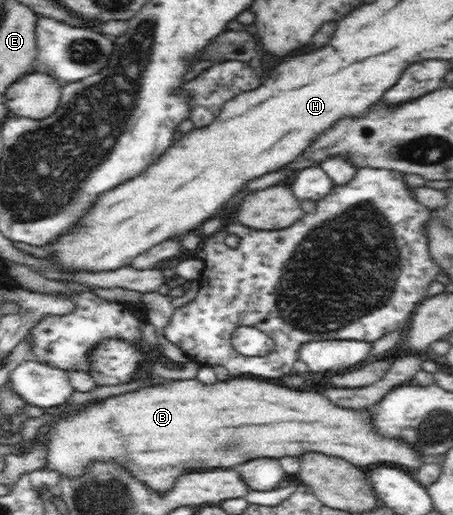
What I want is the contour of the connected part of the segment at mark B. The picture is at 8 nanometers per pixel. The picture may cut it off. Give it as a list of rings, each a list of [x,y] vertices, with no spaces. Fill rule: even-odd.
[[[234,378],[216,384],[176,380],[164,386],[148,386],[122,396],[110,396],[92,408],[77,406],[67,415],[49,422],[48,427],[48,460],[44,468],[55,470],[61,476],[78,476],[74,472],[80,468],[80,460],[88,460],[88,456],[112,456],[116,462],[124,460],[130,470],[140,468],[140,476],[144,476],[144,480],[148,480],[152,489],[158,492],[169,491],[184,472],[230,469],[254,459],[298,458],[308,452],[334,456],[354,466],[390,462],[416,470],[425,462],[421,460],[419,452],[412,452],[412,448],[400,448],[400,444],[380,444],[380,440],[376,440],[376,436],[372,436],[372,432],[360,424],[360,412],[356,410],[338,408],[318,392],[298,392],[250,378]]]

